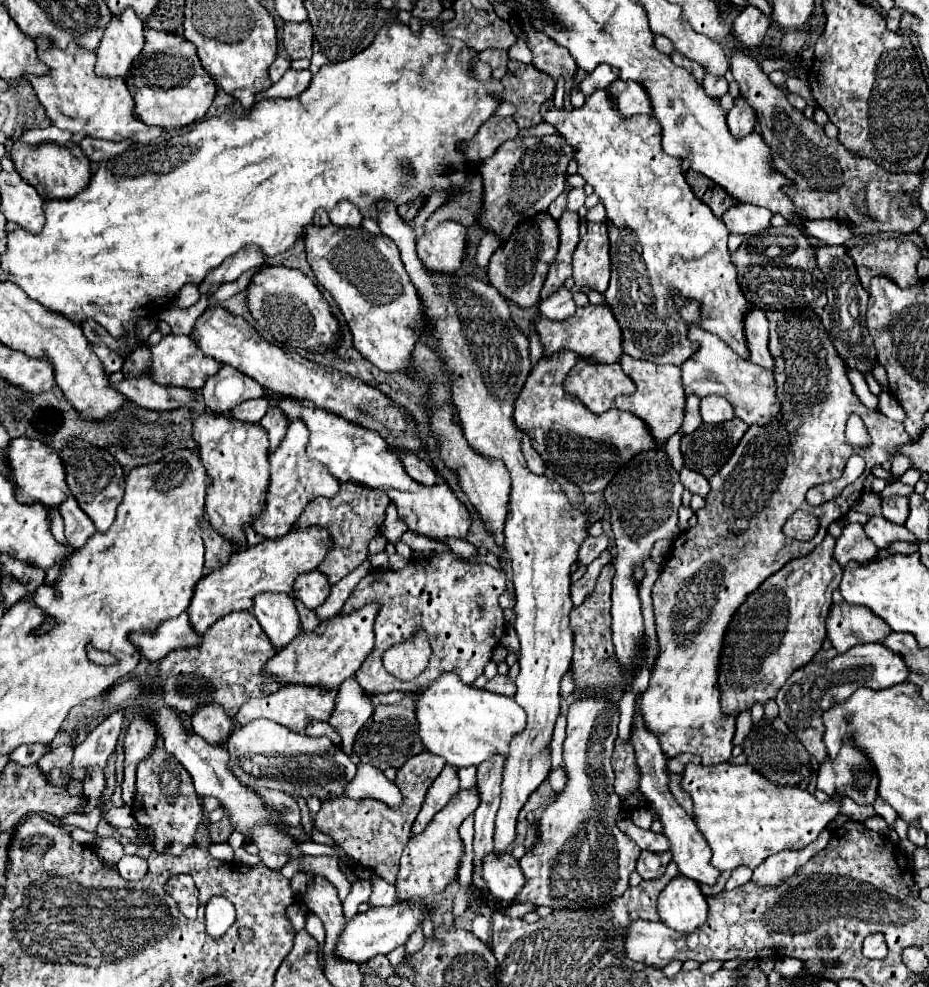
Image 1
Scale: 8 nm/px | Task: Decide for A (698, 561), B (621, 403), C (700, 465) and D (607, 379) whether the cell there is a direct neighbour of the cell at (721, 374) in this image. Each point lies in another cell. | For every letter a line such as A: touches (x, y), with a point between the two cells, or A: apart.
A: touches (779, 406)
B: touches (681, 383)
C: touches (742, 420)
D: apart

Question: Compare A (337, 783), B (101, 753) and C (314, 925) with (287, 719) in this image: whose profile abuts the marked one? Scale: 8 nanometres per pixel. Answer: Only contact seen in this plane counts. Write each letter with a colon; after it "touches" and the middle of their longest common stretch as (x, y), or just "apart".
A: touches (272, 721)
B: apart
C: apart

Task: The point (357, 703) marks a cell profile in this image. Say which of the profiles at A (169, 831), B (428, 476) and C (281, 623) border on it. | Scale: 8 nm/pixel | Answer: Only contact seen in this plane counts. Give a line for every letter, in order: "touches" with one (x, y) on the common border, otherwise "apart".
A: apart
B: apart
C: apart

